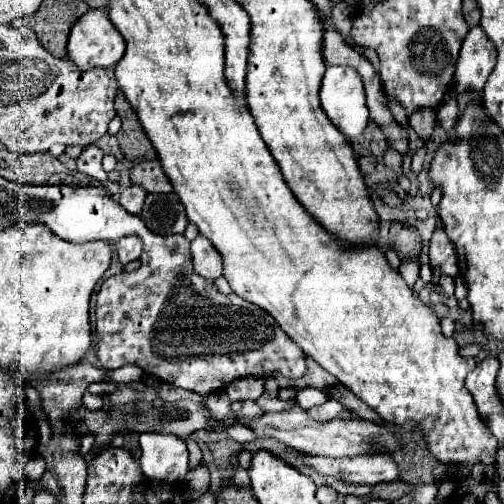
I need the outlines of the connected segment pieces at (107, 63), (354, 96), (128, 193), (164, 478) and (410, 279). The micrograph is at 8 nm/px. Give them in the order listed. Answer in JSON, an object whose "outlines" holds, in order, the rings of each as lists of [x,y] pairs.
{"outlines":[[[[96,8],[88,10],[84,16],[80,16],[70,34],[68,34],[68,58],[80,68],[80,70],[92,70],[92,68],[114,68],[118,60],[124,56],[126,42],[122,34],[112,26],[106,10]]],[[[328,66],[320,88],[320,102],[332,124],[348,140],[364,132],[368,124],[368,108],[364,86],[356,70]]],[[[132,184],[132,186],[128,186],[128,188],[122,190],[122,194],[120,194],[120,204],[122,204],[124,210],[128,210],[130,214],[140,214],[142,204],[144,204],[144,198],[146,198],[146,192],[144,192],[140,186]]],[[[157,432],[140,436],[144,476],[160,482],[182,482],[188,472],[188,448],[182,438]]],[[[402,262],[402,266],[400,266],[400,274],[402,274],[404,282],[406,282],[410,288],[414,286],[414,282],[416,282],[416,278],[418,278],[418,272],[420,272],[420,264],[418,264],[418,262]]]]}

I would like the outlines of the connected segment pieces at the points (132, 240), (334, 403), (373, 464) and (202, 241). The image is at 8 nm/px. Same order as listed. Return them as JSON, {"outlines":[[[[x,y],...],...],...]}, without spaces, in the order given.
{"outlines":[[[[126,236],[126,238],[122,238],[122,240],[116,244],[116,252],[118,252],[120,262],[126,266],[128,262],[140,258],[142,242],[140,242],[140,238],[136,238],[136,236]]],[[[328,400],[326,404],[322,404],[322,406],[312,406],[312,408],[308,408],[306,412],[308,412],[308,416],[312,418],[312,420],[318,420],[318,422],[328,422],[328,420],[332,420],[332,418],[340,418],[340,410],[346,410],[338,400]]],[[[390,454],[354,456],[354,458],[326,458],[326,456],[304,456],[306,464],[318,472],[336,476],[344,482],[354,484],[380,484],[400,480],[400,468]]],[[[198,236],[196,240],[192,240],[190,252],[192,252],[194,270],[200,276],[204,276],[208,280],[216,280],[222,274],[222,258],[220,258],[218,250],[212,246],[212,242],[208,242],[208,238]]]]}

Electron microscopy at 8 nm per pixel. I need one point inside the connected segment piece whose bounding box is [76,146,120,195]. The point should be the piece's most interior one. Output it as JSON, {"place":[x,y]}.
{"place":[89,162]}

